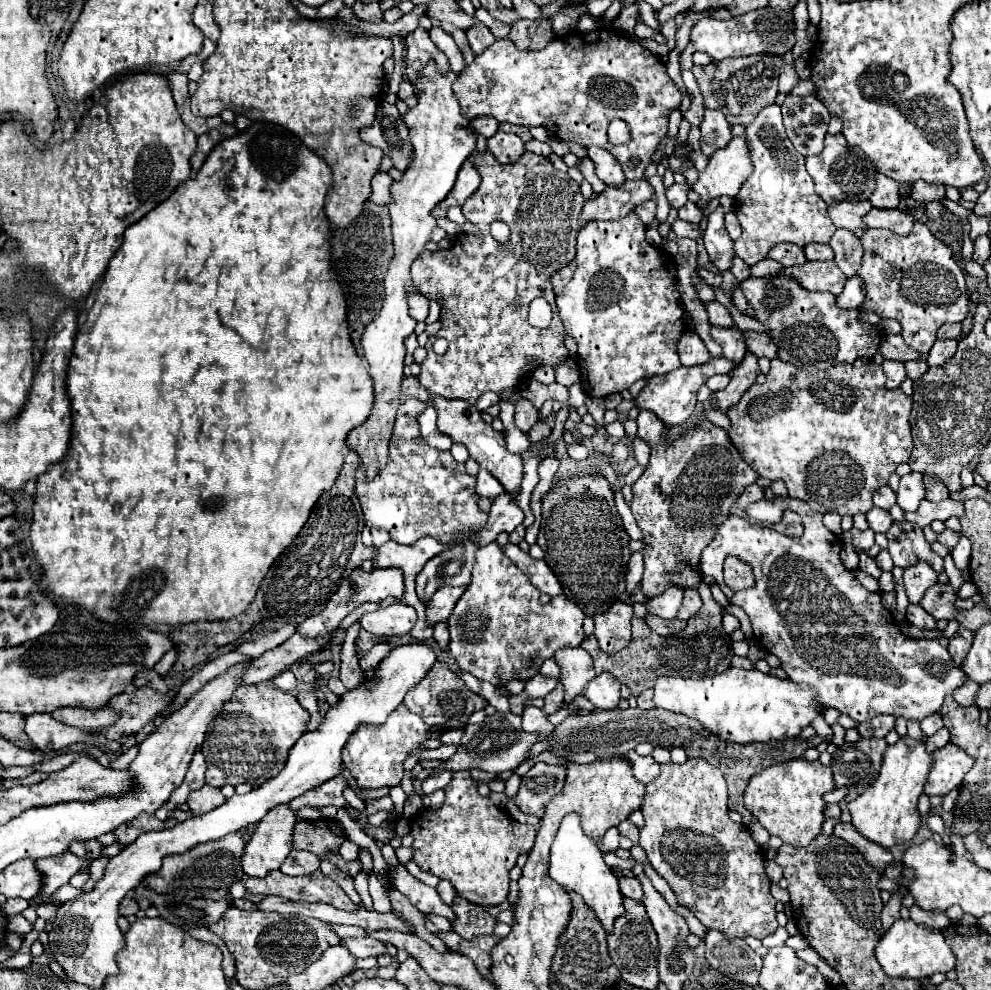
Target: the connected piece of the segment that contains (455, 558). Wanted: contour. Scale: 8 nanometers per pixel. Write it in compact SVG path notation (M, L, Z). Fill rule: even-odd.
M469 542L465 546L453 546L439 556L427 560L425 568L417 576L419 600L427 602L441 586L459 586L459 576L471 576L477 548L477 544Z

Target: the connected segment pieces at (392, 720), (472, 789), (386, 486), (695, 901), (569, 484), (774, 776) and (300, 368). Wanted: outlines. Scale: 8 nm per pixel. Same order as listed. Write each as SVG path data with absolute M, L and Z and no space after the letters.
M403 704L391 712L391 716L387 718L385 724L373 728L373 726L361 726L345 744L343 748L343 766L351 772L351 776L355 778L355 782L359 784L359 788L381 788L381 786L399 786L403 780L403 762L409 756L411 750L419 748L419 744L423 740L427 740L427 726L423 724L423 720L417 714L411 714Z
M465 770L465 772L455 772L453 778L451 778L451 782L445 786L445 802L443 802L443 806L441 806L439 810L423 810L423 814L419 814L419 816L415 816L415 818L411 820L411 834L413 834L413 838L415 838L415 842L413 842L413 858L411 858L411 860L415 860L417 866L419 866L423 872L435 874L435 876L441 878L441 880L449 880L461 898L465 898L465 900L469 900L469 902L473 902L473 904L479 904L479 906L499 906L501 902L507 900L507 892L509 892L509 870L517 864L517 858L519 858L521 854L529 854L529 852L531 852L533 842L535 842L535 832L537 832L535 826L519 824L519 822L511 820L511 816L507 816L501 808L497 808L489 798L481 798L479 792L477 792L477 784L471 780L471 776L469 776L467 770Z
M407 398L397 412L395 430L393 430L393 438L389 444L387 466L371 482L367 480L367 474L363 468L357 468L357 474L355 474L355 494L359 498L359 504L361 504L361 510L365 516L365 524L369 528L387 530L389 536L397 544L415 544L415 540L423 538L423 536L431 536L431 538L439 540L441 544L449 544L449 542L453 542L453 538L469 536L469 532L475 534L481 528L485 528L483 518L487 518L487 512L483 512L477 506L479 496L475 492L475 478L467 474L463 464L455 462L451 452L439 452L439 450L427 446L419 436L415 418L417 418L417 414L421 414L421 410L425 410L425 406L427 406L425 402Z
M695 758L685 764L661 764L659 776L646 786L641 812L645 816L645 828L639 834L639 844L647 852L651 866L663 880L667 880L677 896L677 902L691 910L705 928L719 930L729 938L753 936L759 940L777 930L777 900L769 892L771 882L765 876L763 850L755 844L747 826L735 824L729 818L727 782L721 768Z
M575 476L557 484L543 498L543 522L537 544L545 552L545 562L565 588L563 594L587 616L607 612L617 602L617 596L625 592L625 572L631 558L629 540L615 510L613 490L603 476Z
M797 758L791 762L775 764L753 776L745 790L745 808L767 828L771 836L779 836L785 844L801 848L821 834L825 822L825 800L823 794L835 788L829 766L821 762L807 762Z
M255 122L251 124L245 132L223 140L213 148L209 154L209 160L205 160L205 168L197 172L193 178L189 178L185 184L177 186L177 192L169 196L165 202L161 202L157 208L149 212L149 216L143 216L137 224L129 226L123 236L123 244L117 250L117 254L111 258L109 268L105 272L105 280L97 292L95 304L87 314L85 324L79 328L73 344L73 354L67 364L67 398L71 402L71 440L69 440L69 450L65 458L47 474L41 474L37 478L37 492L35 492L35 508L33 508L33 524L31 524L31 548L35 552L37 564L45 570L43 584L55 592L57 598L63 598L67 602L77 602L83 604L91 614L97 618L109 622L109 624L123 624L131 628L139 626L149 626L153 630L163 630L169 626L177 624L189 624L189 622L199 622L199 620L229 620L237 614L241 614L249 602L253 600L263 576L271 568L271 564L277 560L277 556L297 538L301 532L303 524L307 522L315 502L319 496L333 486L333 482L339 476L339 470L343 466L343 450L345 450L345 438L347 434L361 426L365 418L369 418L369 412L373 408L373 384L369 380L369 372L365 362L357 356L349 328L347 328L347 304L345 304L345 294L341 290L339 280L335 278L331 270L331 224L325 216L325 196L333 186L333 174L329 164L321 160L309 146L305 146L293 132L285 130L279 124L271 122Z

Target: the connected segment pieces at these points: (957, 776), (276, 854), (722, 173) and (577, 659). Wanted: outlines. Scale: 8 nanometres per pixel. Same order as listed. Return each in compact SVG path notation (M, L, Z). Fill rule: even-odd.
M949 742L933 754L933 768L925 784L925 794L945 796L947 792L959 788L971 766L973 758Z
M287 804L283 806L277 806L273 808L259 824L257 824L257 830L253 834L253 838L247 842L245 846L245 852L241 856L241 866L243 866L243 872L247 876L267 876L271 870L279 870L279 866L283 864L283 860L289 856L289 852L293 850L293 828L295 828L295 822L297 822L297 816L295 816L295 810L291 810Z
M733 138L723 150L717 150L705 170L699 172L697 182L693 184L693 192L699 194L697 208L703 210L713 198L721 196L737 196L747 176L753 172L753 164L749 160L747 140Z
M561 648L555 654L561 666L561 684L565 688L565 702L573 702L583 694L585 684L597 678L591 656L583 648Z

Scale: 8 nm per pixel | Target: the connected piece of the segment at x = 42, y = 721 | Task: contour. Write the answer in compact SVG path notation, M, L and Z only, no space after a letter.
M51 714L25 716L25 726L27 726L25 734L29 736L31 744L43 752L53 752L53 750L71 746L75 742L85 742L85 740L107 742L105 736L93 736L93 734L87 734L85 730L65 726L53 720Z

